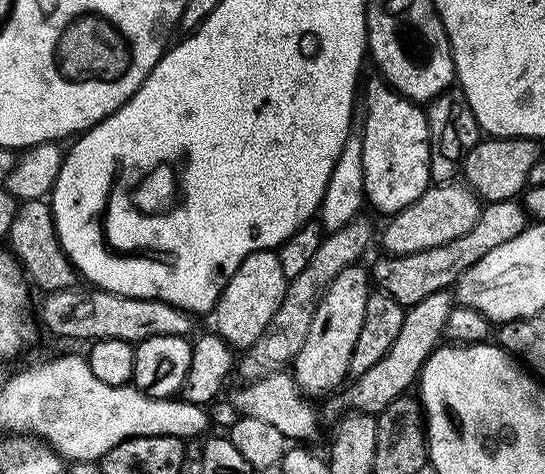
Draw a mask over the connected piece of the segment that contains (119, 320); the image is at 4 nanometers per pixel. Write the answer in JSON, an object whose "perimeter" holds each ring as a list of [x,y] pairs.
{"perimeter":[[[76,286],[60,292],[49,292],[42,299],[44,326],[53,335],[64,336],[67,340],[94,342],[105,338],[121,338],[121,342],[137,345],[145,338],[161,338],[161,334],[192,335],[192,313],[164,300],[122,296],[94,286]]]}

